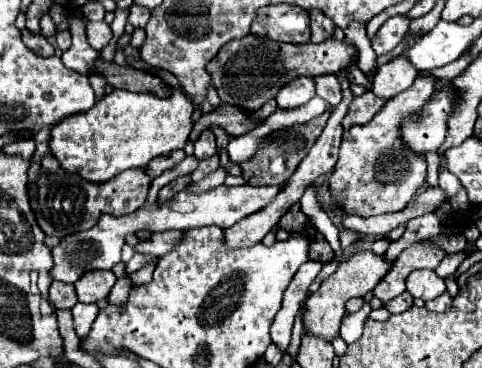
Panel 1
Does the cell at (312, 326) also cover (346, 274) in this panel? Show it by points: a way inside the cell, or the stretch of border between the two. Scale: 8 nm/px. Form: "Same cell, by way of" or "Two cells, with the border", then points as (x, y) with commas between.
Same cell, by way of (329, 301)

